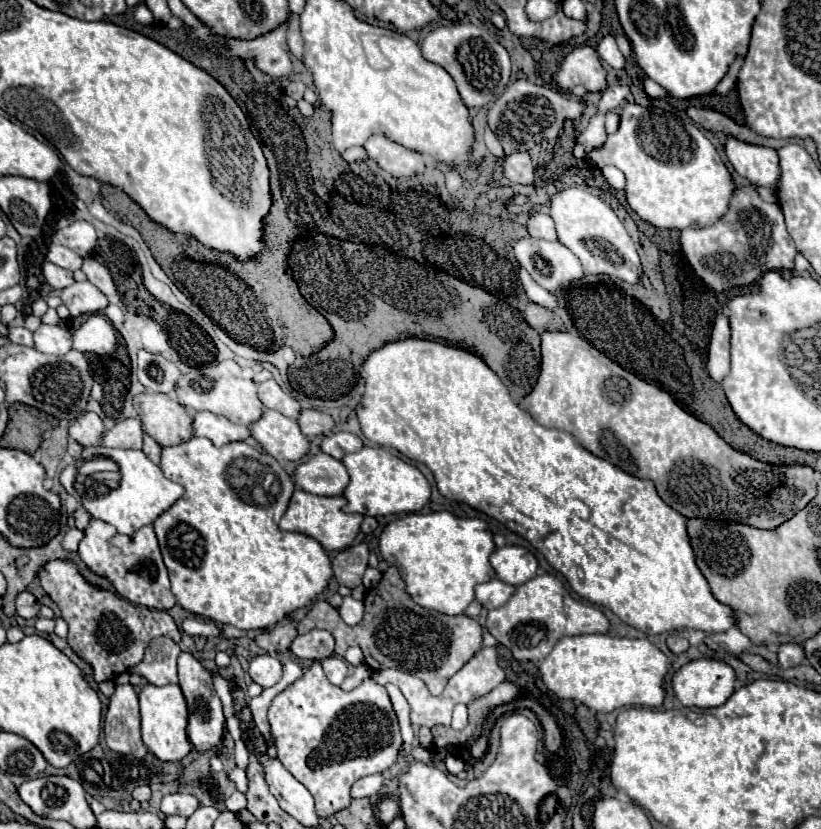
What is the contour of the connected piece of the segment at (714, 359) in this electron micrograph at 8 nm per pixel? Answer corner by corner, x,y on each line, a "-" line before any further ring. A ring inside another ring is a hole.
724,313
716,315
714,319
706,369
716,383
722,383
722,379
730,373
730,325

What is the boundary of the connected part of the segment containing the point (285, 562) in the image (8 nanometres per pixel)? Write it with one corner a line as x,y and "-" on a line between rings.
192,437
190,441
182,443
182,445
176,445
176,447
164,447
162,449
162,461
160,461
160,469
166,477
178,481
186,493
184,497
180,497
168,511
164,511
156,521
154,521
154,531
156,531
156,537
160,541
160,549
162,549
162,557
164,557
164,563
168,567
168,573
170,573
170,581
172,581
172,593
174,597
178,599
178,603
190,611
190,613
196,613
196,615
202,615
202,617
208,617
216,623
224,623
224,625
234,625
238,629
244,629
244,631
264,631
268,627
274,627
274,623
280,623
286,615
292,615
296,609
302,609
306,607
308,603
312,603
330,583
332,579
332,565
330,565
330,557
326,555
324,547
308,537
308,535
298,535
298,533
286,533
278,527
278,521
282,519
282,515
286,513
288,509
288,503
290,503
290,497
294,493
294,481
292,477
278,465
278,461
270,455
264,455
264,453
258,453
254,447
250,447
248,443
244,441
234,441
234,443
228,443
224,447
214,447
214,443
210,443
210,439
206,437

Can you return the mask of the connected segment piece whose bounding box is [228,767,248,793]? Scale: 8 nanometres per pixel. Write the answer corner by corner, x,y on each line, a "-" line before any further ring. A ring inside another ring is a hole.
235,767
228,773
228,777
230,777
230,779
236,783
236,789
238,789
238,791
242,791
242,793
246,791
246,785
248,785
248,781
246,781
246,773
244,770

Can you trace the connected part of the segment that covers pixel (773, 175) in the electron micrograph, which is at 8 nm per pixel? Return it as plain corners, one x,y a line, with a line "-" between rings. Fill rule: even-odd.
728,137
724,143
724,153
732,163
734,171
746,177
750,183
760,187
776,187
780,169
776,149
752,145
734,137

